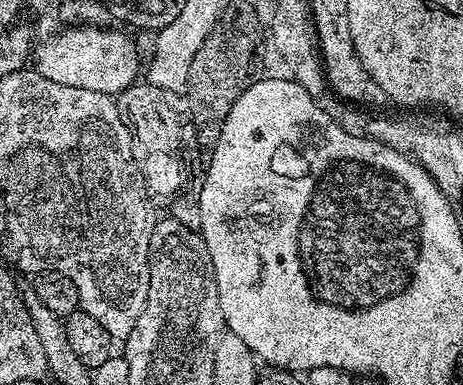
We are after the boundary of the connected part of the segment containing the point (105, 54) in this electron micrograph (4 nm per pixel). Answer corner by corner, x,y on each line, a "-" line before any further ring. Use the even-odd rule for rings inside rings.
71,25
47,42
37,43
32,54
33,69
55,84
68,84
68,88
88,88
88,92
100,92
117,96
139,81
138,50
126,34
117,28

